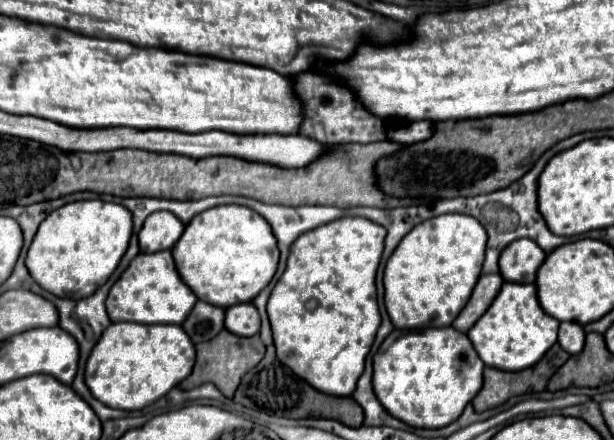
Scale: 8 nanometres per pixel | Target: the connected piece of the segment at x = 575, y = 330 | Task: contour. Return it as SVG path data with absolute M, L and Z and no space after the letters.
M562 322L560 324L558 344L568 354L580 354L582 348L584 348L584 338L586 338L586 332L580 324L576 324L576 322Z

